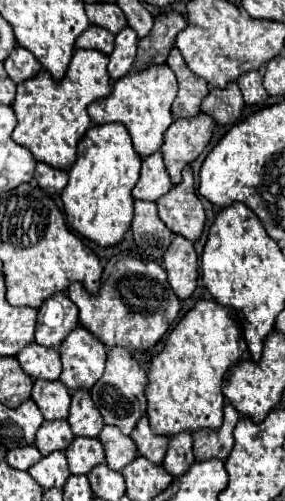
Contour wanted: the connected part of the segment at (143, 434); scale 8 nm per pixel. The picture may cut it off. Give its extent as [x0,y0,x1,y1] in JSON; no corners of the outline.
[130,416,170,464]

